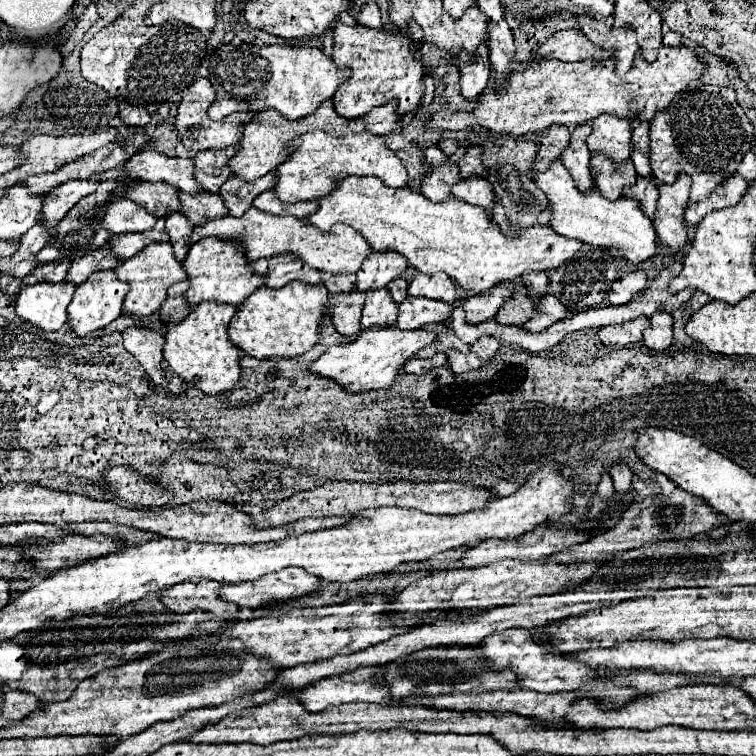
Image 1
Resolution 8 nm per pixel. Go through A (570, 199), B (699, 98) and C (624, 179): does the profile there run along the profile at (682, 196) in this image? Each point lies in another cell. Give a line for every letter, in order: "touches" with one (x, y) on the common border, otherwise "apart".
A: touches (655, 234)
B: touches (676, 180)
C: apart

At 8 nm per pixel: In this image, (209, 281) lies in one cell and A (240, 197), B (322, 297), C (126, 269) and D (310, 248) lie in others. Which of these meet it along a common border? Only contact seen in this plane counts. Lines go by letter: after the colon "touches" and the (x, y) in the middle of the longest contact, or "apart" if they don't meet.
A: apart
B: touches (250, 294)
C: touches (184, 271)
D: touches (224, 240)

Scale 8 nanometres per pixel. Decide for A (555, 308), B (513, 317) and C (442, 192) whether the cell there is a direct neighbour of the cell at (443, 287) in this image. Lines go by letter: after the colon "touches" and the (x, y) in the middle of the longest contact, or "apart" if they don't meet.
A: apart
B: apart
C: apart

